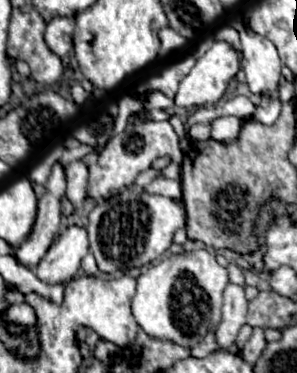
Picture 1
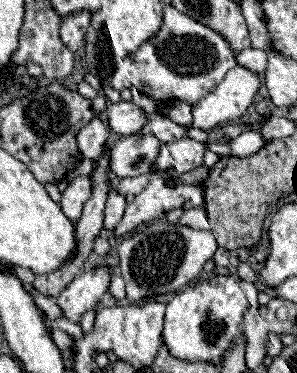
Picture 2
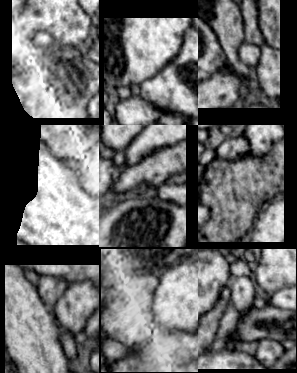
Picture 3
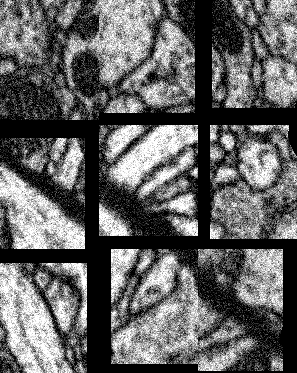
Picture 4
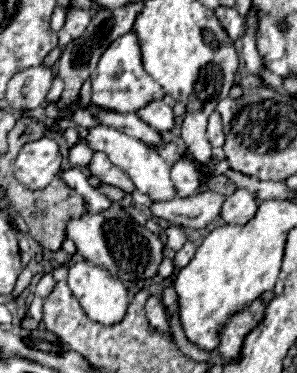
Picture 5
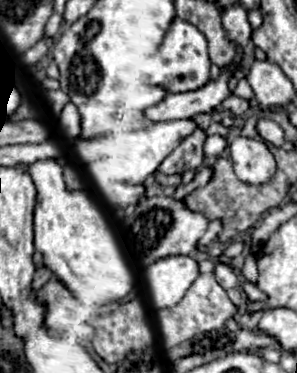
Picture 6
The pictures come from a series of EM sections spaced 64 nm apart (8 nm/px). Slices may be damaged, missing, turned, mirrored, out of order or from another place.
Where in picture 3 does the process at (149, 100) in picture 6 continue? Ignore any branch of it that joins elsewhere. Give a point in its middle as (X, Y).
(136, 112)

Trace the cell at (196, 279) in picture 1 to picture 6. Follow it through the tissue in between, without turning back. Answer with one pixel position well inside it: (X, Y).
(159, 286)

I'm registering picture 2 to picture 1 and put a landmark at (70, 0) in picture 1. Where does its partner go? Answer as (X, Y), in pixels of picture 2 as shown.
(84, 1)

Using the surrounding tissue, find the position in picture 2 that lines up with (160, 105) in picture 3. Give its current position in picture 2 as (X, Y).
(144, 86)

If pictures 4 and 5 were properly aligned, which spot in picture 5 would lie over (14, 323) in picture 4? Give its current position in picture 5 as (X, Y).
(277, 352)

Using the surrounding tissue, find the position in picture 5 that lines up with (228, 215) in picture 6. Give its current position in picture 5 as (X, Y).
(52, 219)

